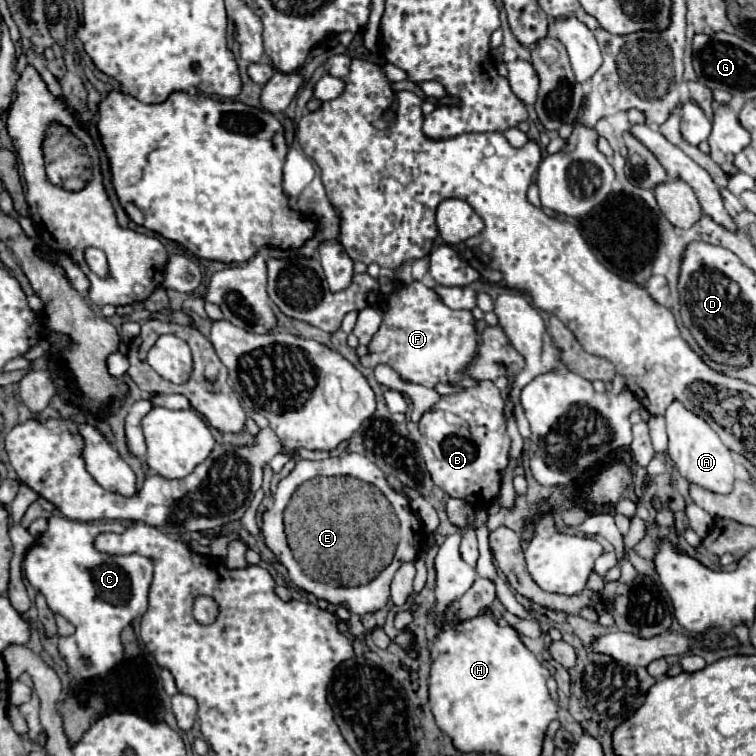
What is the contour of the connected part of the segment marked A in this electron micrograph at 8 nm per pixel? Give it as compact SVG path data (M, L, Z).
M674 402L666 410L666 424L668 424L668 454L674 460L678 472L690 482L698 484L704 490L716 494L728 494L734 484L734 458L732 452L724 446L720 436L710 428L708 422L694 416L680 402Z

